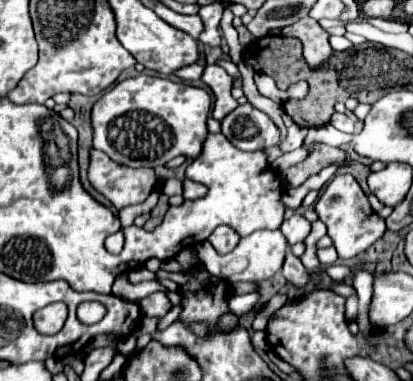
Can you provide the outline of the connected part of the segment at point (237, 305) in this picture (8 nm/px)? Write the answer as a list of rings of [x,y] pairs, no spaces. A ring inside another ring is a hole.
[[[248,293],[248,295],[232,295],[228,299],[228,305],[230,305],[230,311],[236,315],[236,317],[242,317],[246,313],[250,313],[252,309],[256,309],[260,305],[260,293]]]

